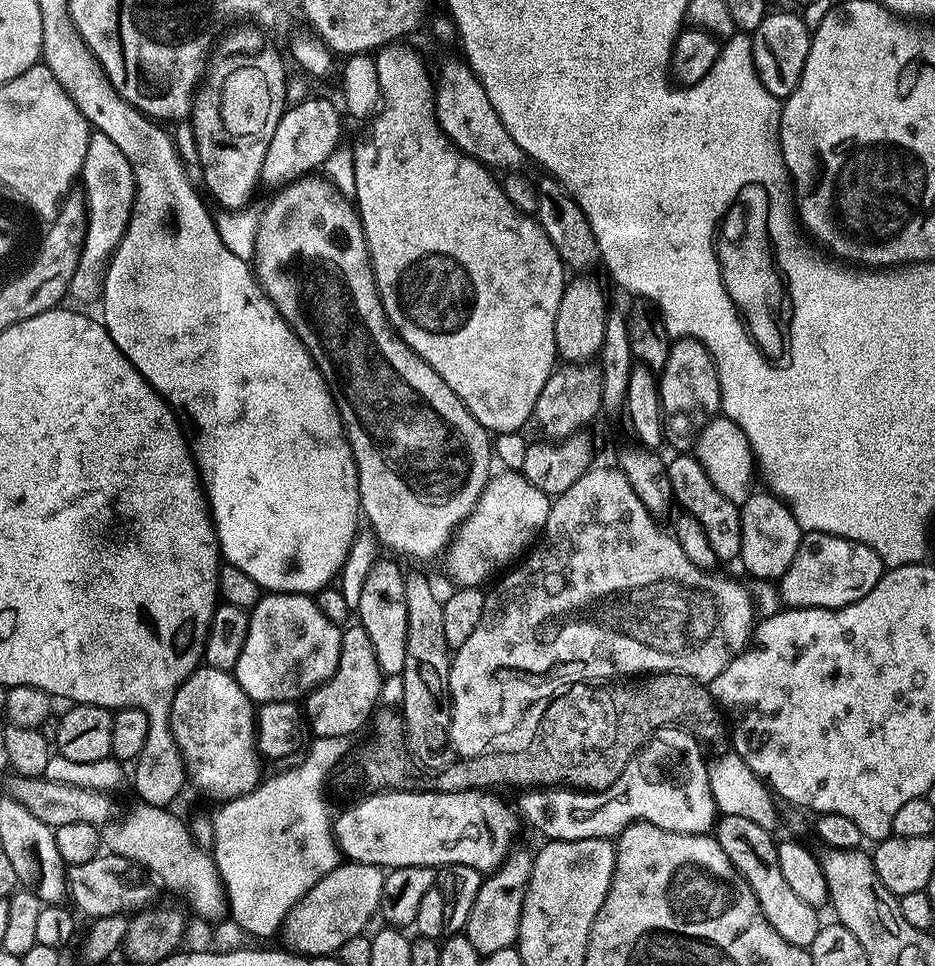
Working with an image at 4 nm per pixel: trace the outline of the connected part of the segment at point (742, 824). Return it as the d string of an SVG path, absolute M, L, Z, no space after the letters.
M720 816L714 824L714 835L718 846L732 863L733 869L738 873L739 879L748 885L748 889L756 897L760 906L760 913L768 925L786 940L799 948L811 949L814 938L820 933L821 924L816 917L817 909L813 905L802 902L782 872L778 870L776 861L776 844L772 840L773 833L767 828L755 825L747 818L734 818L733 816Z

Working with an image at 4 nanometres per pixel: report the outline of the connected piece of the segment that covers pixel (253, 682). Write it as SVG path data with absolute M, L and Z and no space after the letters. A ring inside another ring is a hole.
M299 592L261 595L258 603L250 609L246 640L242 642L242 652L238 654L238 662L234 669L236 680L248 695L248 699L257 705L283 700L299 701L334 674L340 657L341 635L341 629L334 622L330 622L330 618L322 614L322 610L318 610L311 595Z

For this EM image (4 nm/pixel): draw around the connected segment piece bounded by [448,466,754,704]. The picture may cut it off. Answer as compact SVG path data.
M593 466L589 468L586 474L582 474L582 478L578 478L578 482L574 482L574 486L570 486L570 490L566 490L552 500L550 518L546 518L546 526L538 543L523 557L524 564L517 563L511 571L504 574L509 574L509 576L501 575L499 577L500 585L493 592L489 591L485 595L484 613L482 622L478 622L478 630L474 630L474 634L470 634L470 638L466 638L466 642L462 642L462 646L455 649L454 655L451 657L449 688L460 688L460 700L464 700L464 704L468 704L468 700L472 700L472 704L476 704L476 696L480 696L480 692L476 692L476 680L484 680L484 684L488 684L488 674L492 674L492 670L500 670L502 666L506 668L508 664L538 662L538 658L536 658L538 654L534 650L550 650L550 656L554 660L556 658L566 660L572 656L588 660L590 664L572 664L572 674L588 672L588 682L592 682L592 674L596 674L596 682L611 681L608 679L615 672L620 676L632 676L628 678L639 677L636 676L639 672L646 672L644 674L673 672L691 676L693 680L701 682L711 682L714 678L718 678L718 674L722 674L722 670L726 670L728 663L749 647L750 637L754 632L752 596L738 581L731 580L728 576L715 576L712 570L686 558L686 553L682 551L682 546L675 536L667 527L659 528L656 525L656 519L657 517L649 512L648 507L642 502L642 498L638 498L638 494L634 494L634 486L630 486L627 476L619 467L599 468L599 466Z

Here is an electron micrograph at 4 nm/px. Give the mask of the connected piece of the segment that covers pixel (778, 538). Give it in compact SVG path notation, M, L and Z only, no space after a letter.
M757 491L740 508L742 550L739 559L744 560L744 568L750 575L757 576L760 580L776 582L786 574L790 562L794 562L802 530L792 517L791 507L781 497L764 492Z

